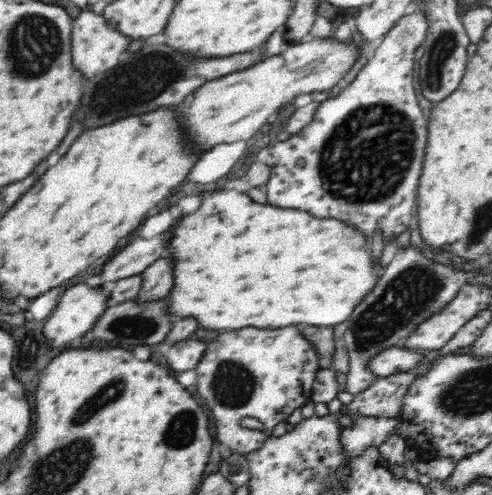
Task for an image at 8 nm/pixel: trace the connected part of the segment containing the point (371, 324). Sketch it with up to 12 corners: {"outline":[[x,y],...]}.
{"outline":[[411,247],[354,306],[343,391],[378,377],[367,360],[398,346],[472,275]]}

